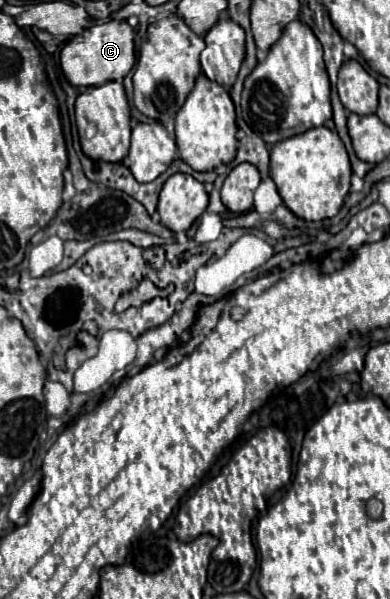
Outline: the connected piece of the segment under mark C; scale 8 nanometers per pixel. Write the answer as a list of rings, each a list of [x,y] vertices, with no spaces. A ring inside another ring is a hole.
[[[109,20],[103,24],[97,24],[89,30],[83,30],[73,40],[69,40],[61,50],[61,68],[67,76],[67,80],[77,88],[87,86],[101,86],[101,82],[123,82],[125,74],[135,64],[135,32],[125,20]]]

